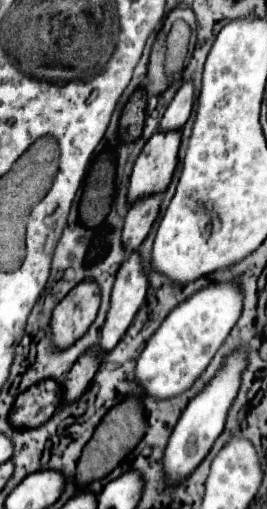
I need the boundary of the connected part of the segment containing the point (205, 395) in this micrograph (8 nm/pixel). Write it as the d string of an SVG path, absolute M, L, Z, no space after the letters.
M244 348L232 350L226 356L222 368L216 372L216 376L204 386L204 390L200 390L190 400L190 404L182 412L182 416L180 416L172 436L170 436L166 454L164 454L164 470L166 470L166 480L168 482L176 484L176 482L184 480L198 466L198 462L204 460L204 456L210 452L214 440L224 430L226 414L228 414L228 408L232 406L232 402L234 402L234 398L240 390L240 378L242 378L242 372L244 372L246 364L248 364L246 350Z

